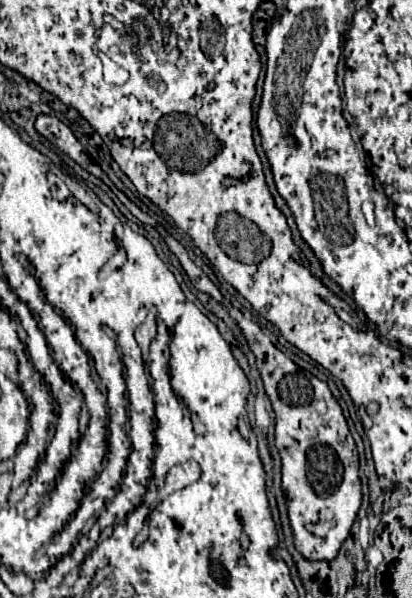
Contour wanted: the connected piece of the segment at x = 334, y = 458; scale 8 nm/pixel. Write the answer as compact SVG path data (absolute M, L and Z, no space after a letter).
M163 227L163 239L169 250L179 258L189 280L199 292L209 294L220 304L227 306L229 314L241 326L249 348L257 356L257 368L263 378L265 392L275 410L275 444L281 454L283 490L289 498L289 518L295 536L295 548L307 560L333 560L341 544L349 538L351 526L361 508L361 480L359 480L359 456L345 422L343 410L329 392L327 384L305 372L291 362L281 350L273 346L267 334L241 311L228 303L201 268L193 264L185 248Z

